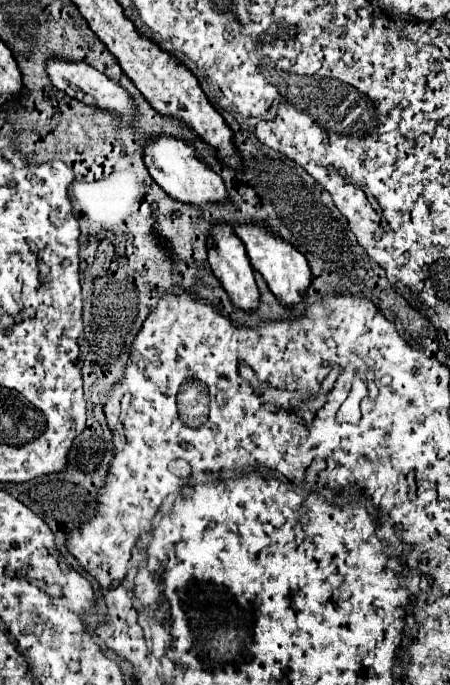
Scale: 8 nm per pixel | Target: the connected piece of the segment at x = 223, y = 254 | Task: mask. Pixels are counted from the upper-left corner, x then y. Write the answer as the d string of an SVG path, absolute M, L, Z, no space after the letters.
M224 224L220 226L214 226L212 230L212 238L208 242L208 262L212 266L212 272L214 276L220 280L222 288L226 290L230 302L234 306L238 306L240 310L244 312L254 312L258 306L260 306L260 292L258 292L258 286L256 286L256 280L254 280L254 274L252 274L252 266L248 262L248 256L246 256L246 250L244 250L244 244L242 240Z

